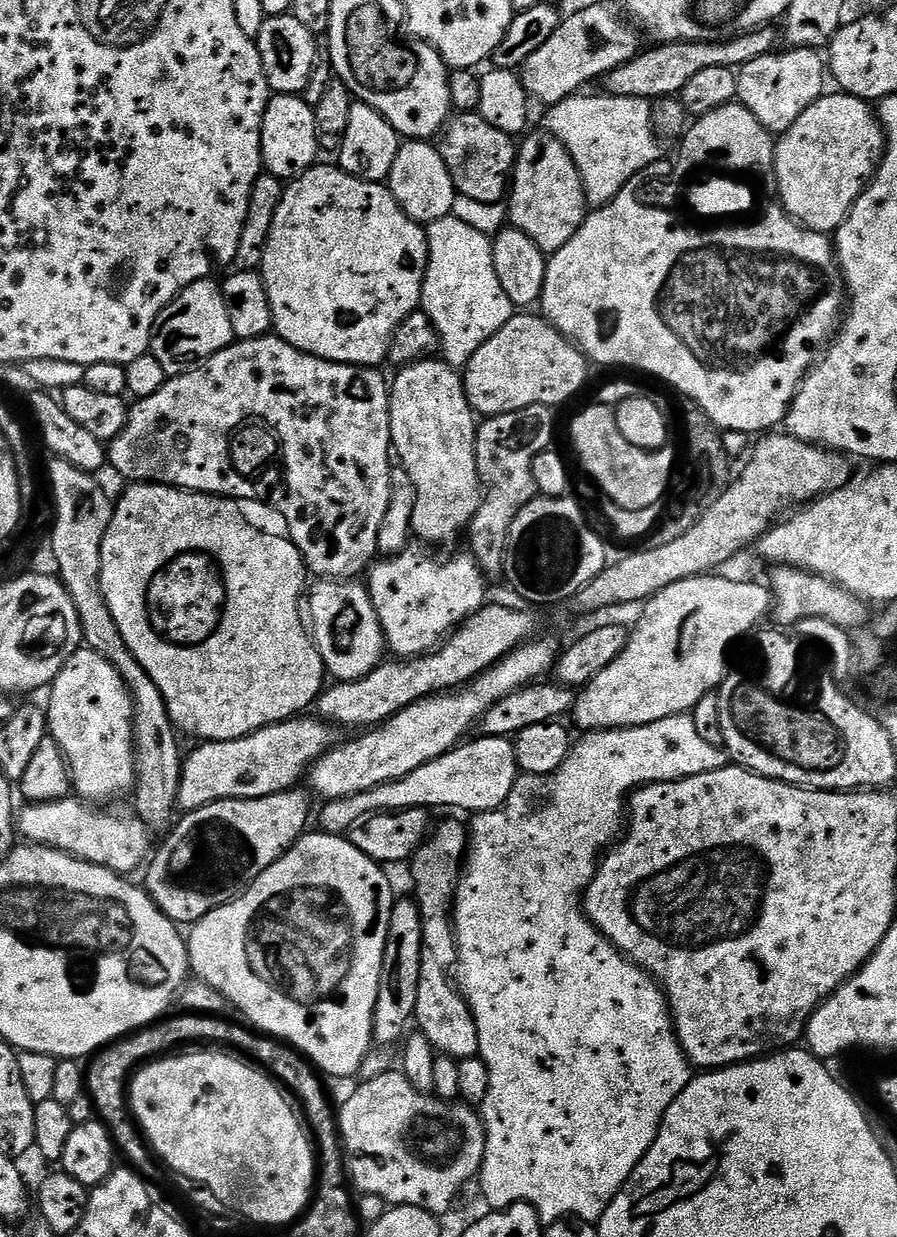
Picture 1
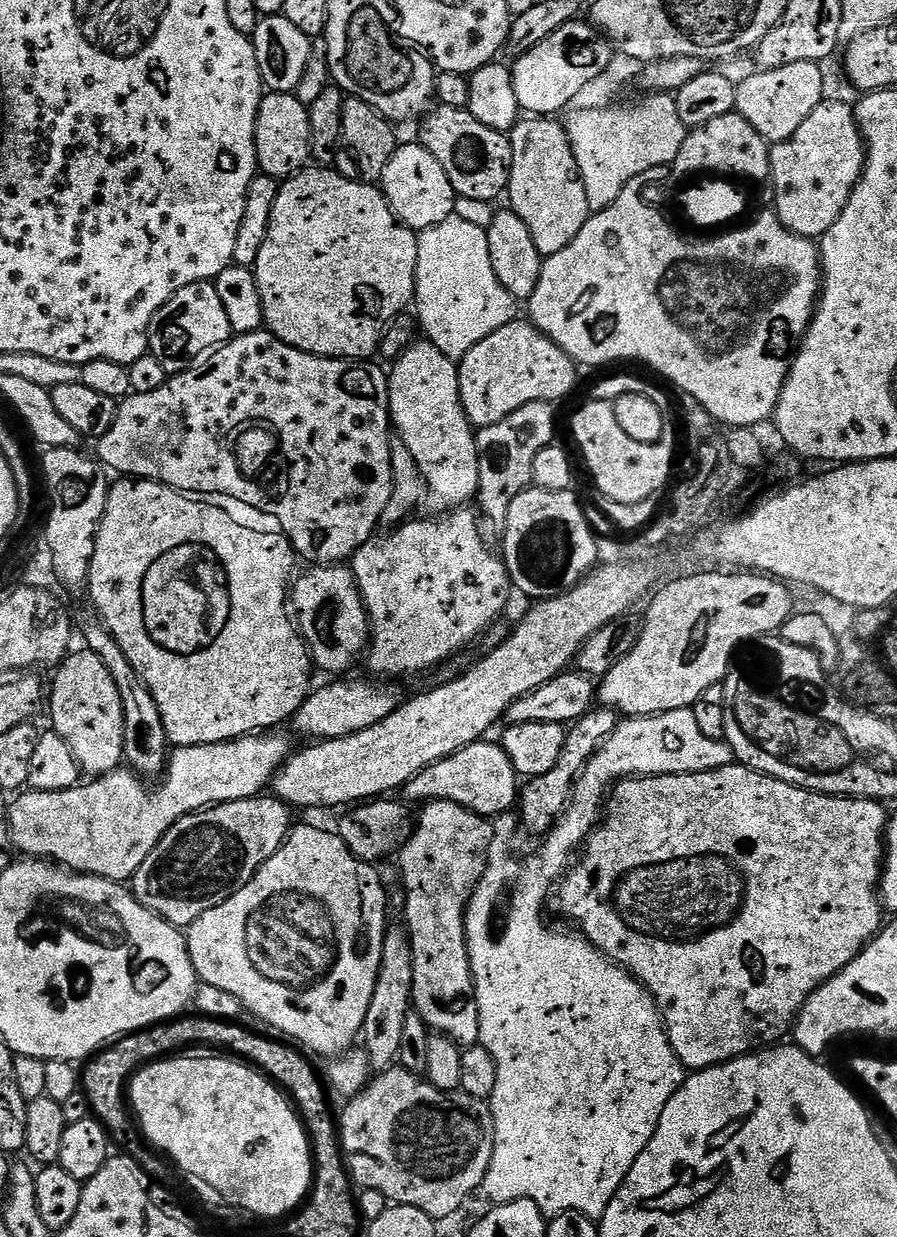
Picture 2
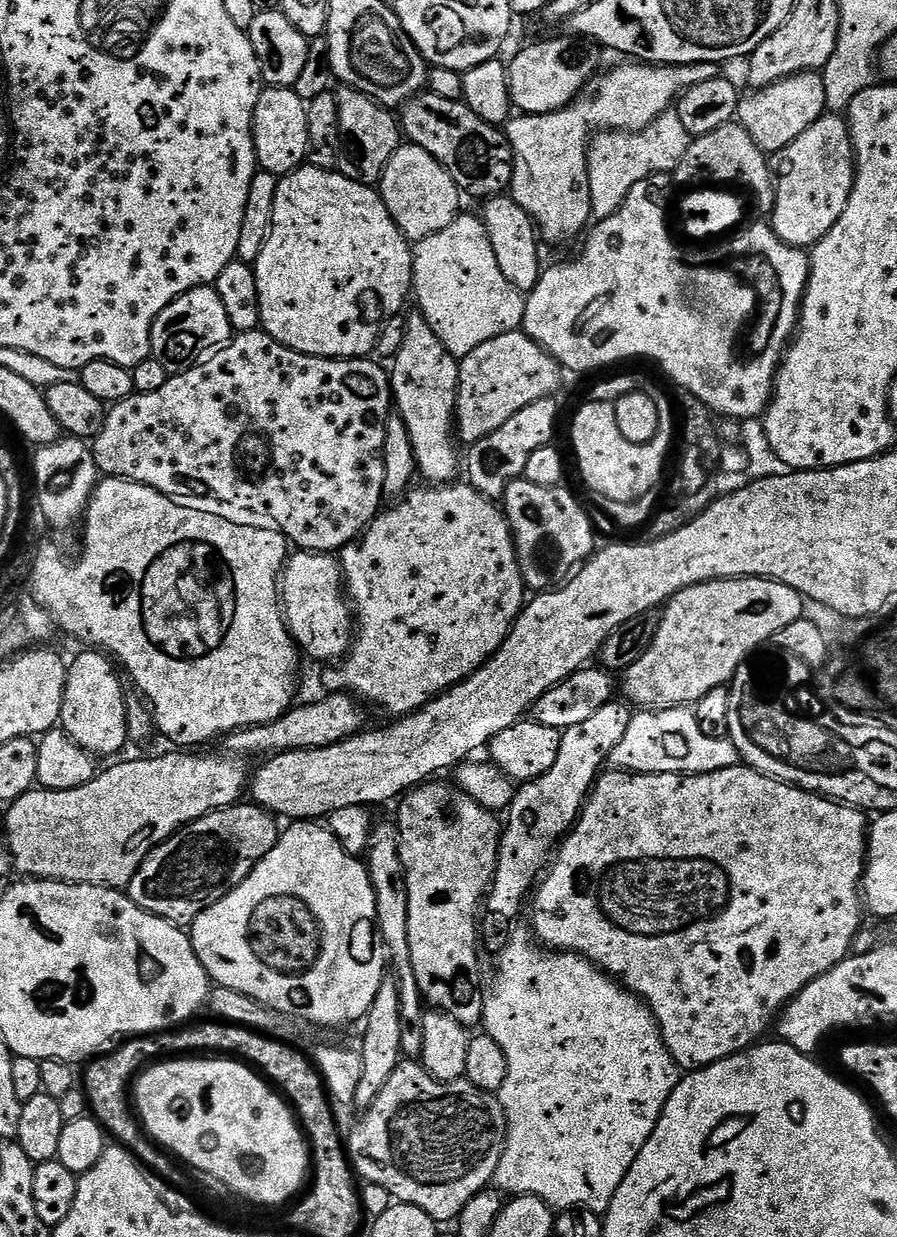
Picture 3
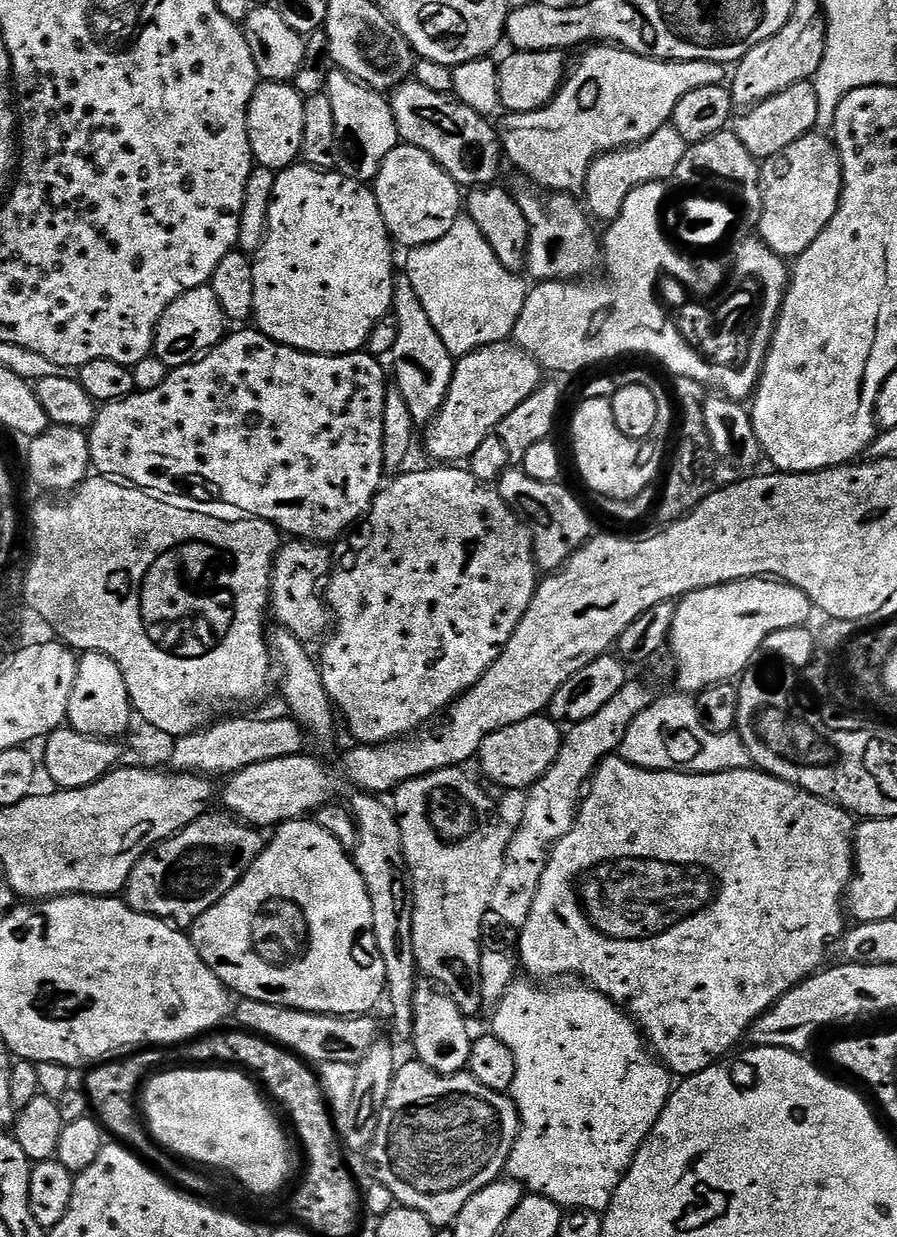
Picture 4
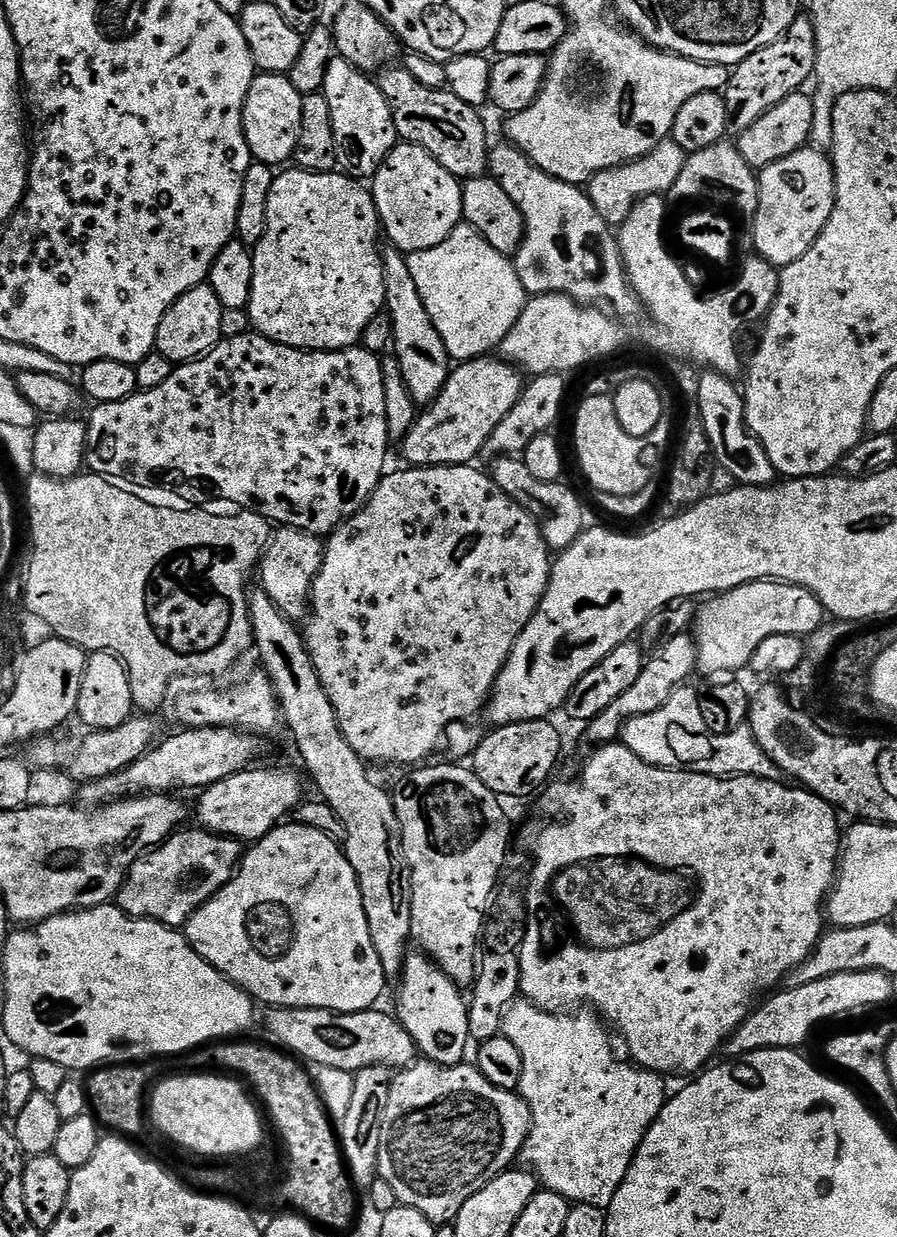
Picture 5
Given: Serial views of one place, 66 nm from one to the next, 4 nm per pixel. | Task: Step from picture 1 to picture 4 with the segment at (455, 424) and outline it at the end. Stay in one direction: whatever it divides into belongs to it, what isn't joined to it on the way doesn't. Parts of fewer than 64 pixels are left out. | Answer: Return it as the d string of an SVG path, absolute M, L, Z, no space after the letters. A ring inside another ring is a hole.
M406 278L396 281L392 312L398 322L398 342L390 357L392 368L396 371L394 384L405 398L415 423L428 426L446 402L446 394L450 390L450 382L456 369L454 357L450 350L446 350L442 338L438 338L434 322L430 322L426 310L422 310L422 301L418 299L418 294L414 294L414 286L410 286Z

